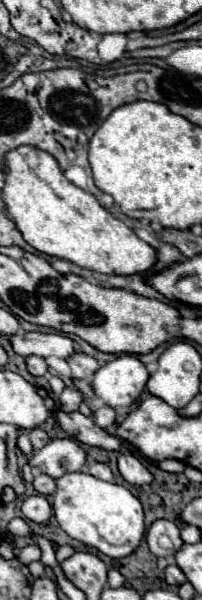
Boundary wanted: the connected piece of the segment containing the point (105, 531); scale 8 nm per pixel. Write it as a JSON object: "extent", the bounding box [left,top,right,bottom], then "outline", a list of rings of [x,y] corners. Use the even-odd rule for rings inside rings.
{"extent":[53,472,145,558],"outline":[[[67,472],[57,482],[53,494],[53,516],[59,526],[75,540],[95,548],[109,558],[129,556],[145,534],[145,516],[141,502],[115,482],[103,482],[87,472]]]}

